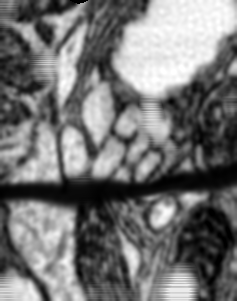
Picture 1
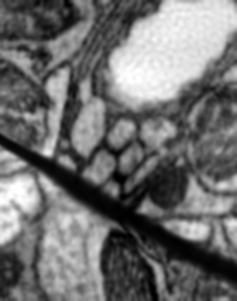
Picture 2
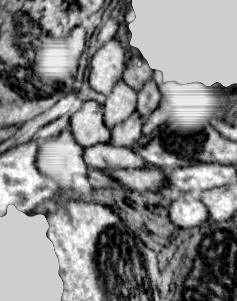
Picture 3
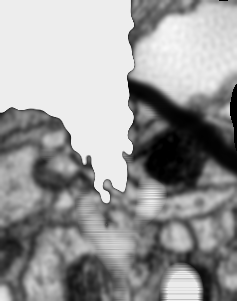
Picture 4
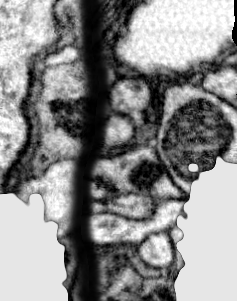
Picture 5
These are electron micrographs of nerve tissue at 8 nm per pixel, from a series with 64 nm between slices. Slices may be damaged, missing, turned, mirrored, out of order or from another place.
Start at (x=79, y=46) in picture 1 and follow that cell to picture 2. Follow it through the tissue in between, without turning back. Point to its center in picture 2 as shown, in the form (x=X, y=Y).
(x=58, y=88)

